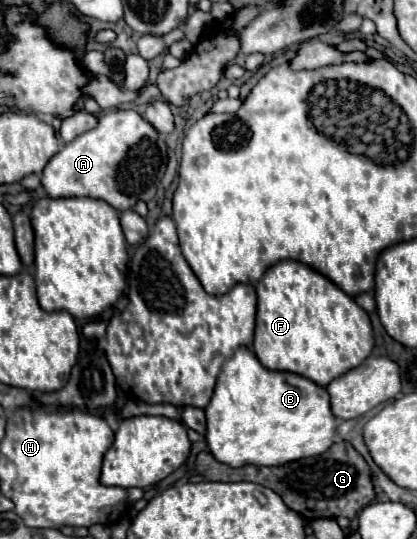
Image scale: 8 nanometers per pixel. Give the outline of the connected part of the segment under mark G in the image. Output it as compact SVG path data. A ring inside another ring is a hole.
M337 440L325 454L297 460L285 466L245 466L245 468L229 468L227 464L215 462L211 454L197 456L197 468L201 468L203 474L207 474L209 480L217 482L257 482L261 486L267 486L275 490L283 502L301 514L305 520L315 520L315 518L339 518L345 516L353 520L365 506L369 506L375 500L375 490L373 490L373 474L365 458L345 440Z

